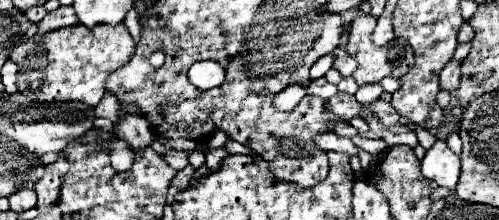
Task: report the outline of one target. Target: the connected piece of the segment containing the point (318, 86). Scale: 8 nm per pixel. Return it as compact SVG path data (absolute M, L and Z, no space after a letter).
M318 78L318 80L312 82L310 88L306 88L306 92L316 94L316 96L320 96L320 98L332 98L332 96L338 92L338 88L336 88L334 84L330 84L326 78Z

